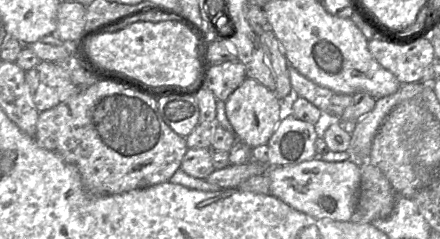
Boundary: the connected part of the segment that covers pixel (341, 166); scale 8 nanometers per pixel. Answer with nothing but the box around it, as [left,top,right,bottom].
[265,159,361,221]

